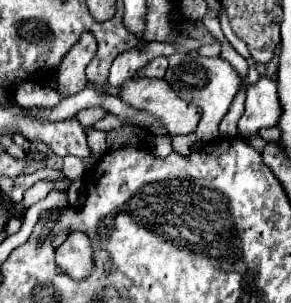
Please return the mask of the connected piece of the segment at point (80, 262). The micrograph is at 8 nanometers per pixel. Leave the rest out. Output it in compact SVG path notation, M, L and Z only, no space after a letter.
M72 232L64 246L56 250L56 264L62 266L74 280L82 280L92 272L92 246L84 232Z

